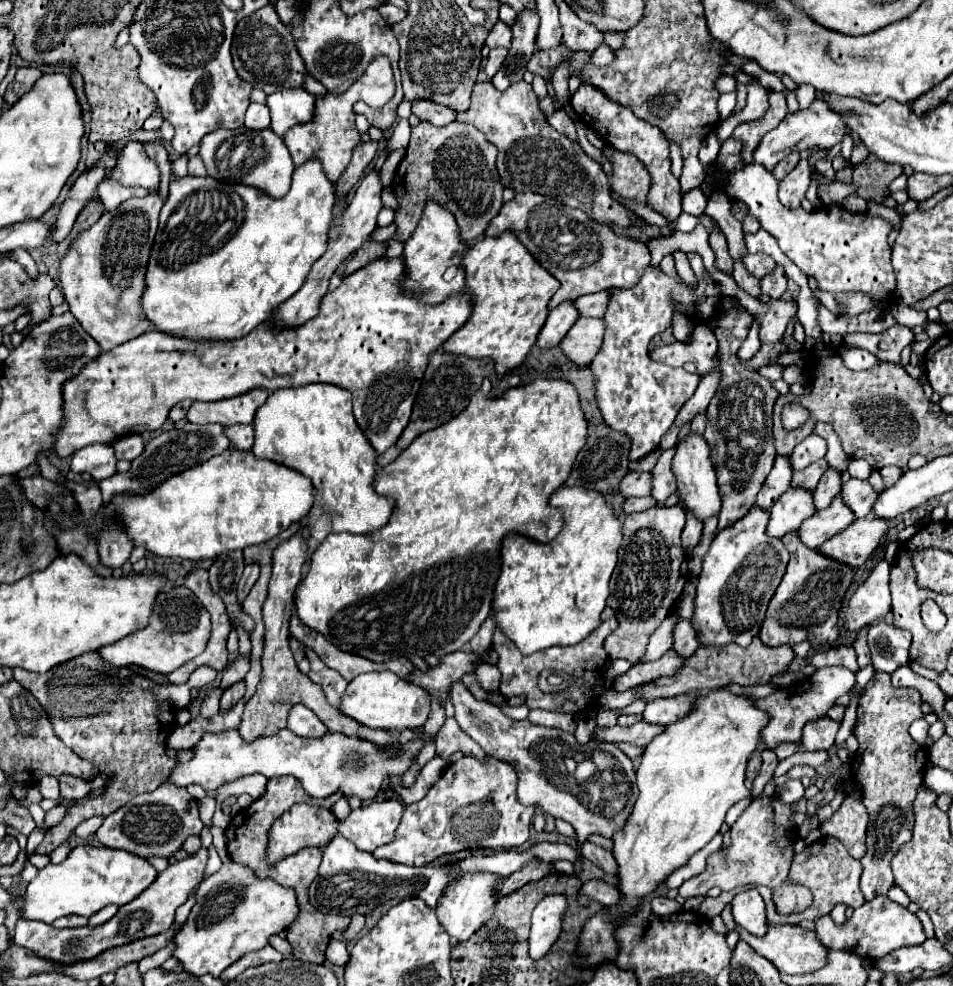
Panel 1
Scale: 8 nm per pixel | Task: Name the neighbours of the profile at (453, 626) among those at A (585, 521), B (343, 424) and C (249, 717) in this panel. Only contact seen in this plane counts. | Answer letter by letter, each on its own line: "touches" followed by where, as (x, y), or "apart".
A: touches (529, 539)
B: touches (372, 531)
C: touches (295, 594)

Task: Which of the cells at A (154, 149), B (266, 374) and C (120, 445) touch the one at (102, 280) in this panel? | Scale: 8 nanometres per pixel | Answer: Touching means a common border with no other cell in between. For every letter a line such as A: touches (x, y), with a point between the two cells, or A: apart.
A: touches (159, 197)
B: touches (127, 340)
C: apart

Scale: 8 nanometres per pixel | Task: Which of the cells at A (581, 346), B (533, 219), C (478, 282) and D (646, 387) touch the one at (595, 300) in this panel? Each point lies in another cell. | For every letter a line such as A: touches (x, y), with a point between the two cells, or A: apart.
A: touches (592, 316)
B: touches (592, 293)
C: touches (576, 309)
D: touches (607, 304)

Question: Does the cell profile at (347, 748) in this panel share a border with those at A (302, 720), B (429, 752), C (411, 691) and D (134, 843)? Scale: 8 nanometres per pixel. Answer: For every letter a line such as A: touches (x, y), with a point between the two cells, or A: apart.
A: touches (305, 736)
B: touches (423, 747)
C: touches (429, 712)
D: touches (177, 785)

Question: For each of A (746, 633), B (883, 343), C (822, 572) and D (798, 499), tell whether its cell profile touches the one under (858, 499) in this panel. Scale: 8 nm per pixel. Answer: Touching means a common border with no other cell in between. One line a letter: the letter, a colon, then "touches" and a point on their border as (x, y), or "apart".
A: apart
B: apart
C: apart
D: apart

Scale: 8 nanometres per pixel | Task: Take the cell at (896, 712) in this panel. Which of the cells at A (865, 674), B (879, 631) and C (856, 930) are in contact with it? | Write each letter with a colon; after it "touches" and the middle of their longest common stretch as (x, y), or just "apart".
A: touches (870, 680)
B: touches (884, 672)
C: touches (876, 897)

